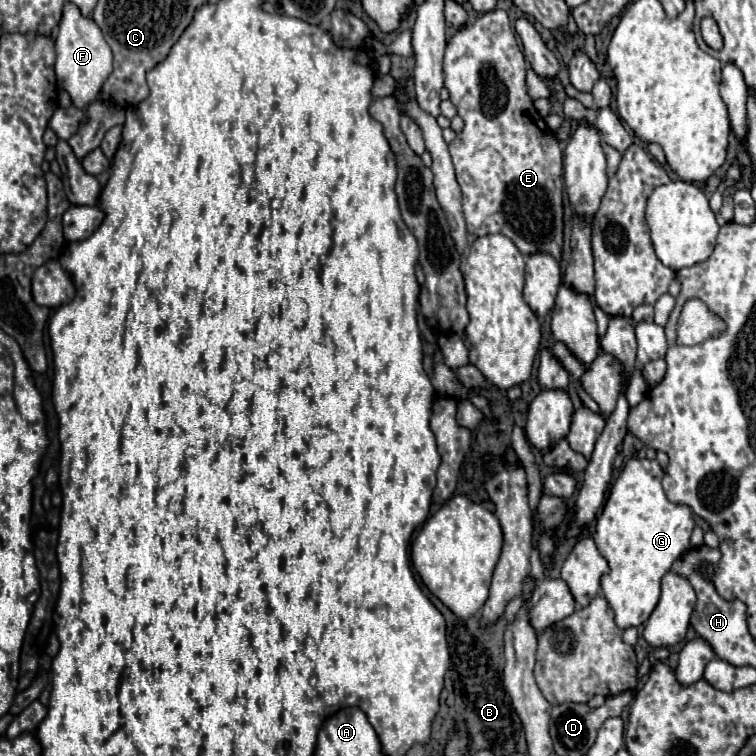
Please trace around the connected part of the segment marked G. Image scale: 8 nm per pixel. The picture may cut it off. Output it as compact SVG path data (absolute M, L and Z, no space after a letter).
M628 460L612 484L610 496L596 522L594 540L608 560L610 572L602 576L602 594L624 630L648 620L660 600L660 580L672 562L690 548L694 514L684 504L674 504L662 488L664 470L656 460Z

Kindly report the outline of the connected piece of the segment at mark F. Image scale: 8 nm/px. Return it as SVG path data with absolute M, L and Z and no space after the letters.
M66 2L56 36L56 78L60 78L60 84L72 96L74 106L84 108L96 100L102 84L110 74L112 50L104 40L98 24L92 18L82 16L82 12L72 2Z

